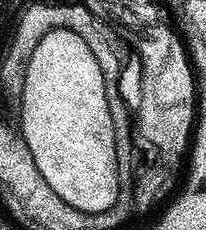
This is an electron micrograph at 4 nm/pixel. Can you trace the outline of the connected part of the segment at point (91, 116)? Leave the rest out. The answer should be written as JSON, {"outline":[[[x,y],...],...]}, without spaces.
{"outline":[[[53,29],[48,31],[48,35],[44,35],[44,39],[40,39],[40,43],[36,43],[36,51],[32,51],[30,62],[26,65],[26,78],[20,94],[20,100],[22,100],[20,132],[22,138],[28,143],[28,151],[32,151],[32,159],[36,159],[36,167],[40,167],[40,175],[44,175],[44,179],[48,179],[48,187],[52,187],[52,191],[56,191],[56,195],[60,195],[60,199],[64,199],[64,203],[76,207],[81,213],[104,211],[116,203],[118,195],[116,143],[113,142],[114,128],[112,127],[112,115],[108,111],[108,99],[104,95],[104,83],[105,77],[100,75],[100,63],[96,63],[96,55],[92,55],[92,51],[88,51],[88,43],[84,43],[84,39],[80,39],[80,35],[76,35],[76,31]]]}

